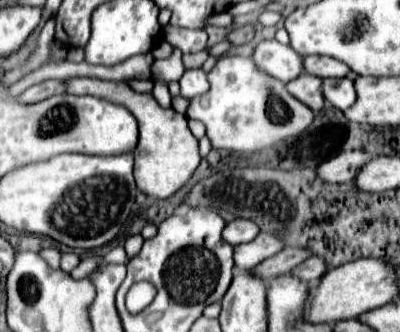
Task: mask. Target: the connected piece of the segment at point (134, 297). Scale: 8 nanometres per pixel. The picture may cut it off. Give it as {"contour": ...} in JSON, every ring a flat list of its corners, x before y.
{"contour":[[141,281,141,283,133,285,127,293,127,309,131,313,139,313,153,301,155,293,157,293,157,289,153,289,153,283,149,283,149,281]]}

